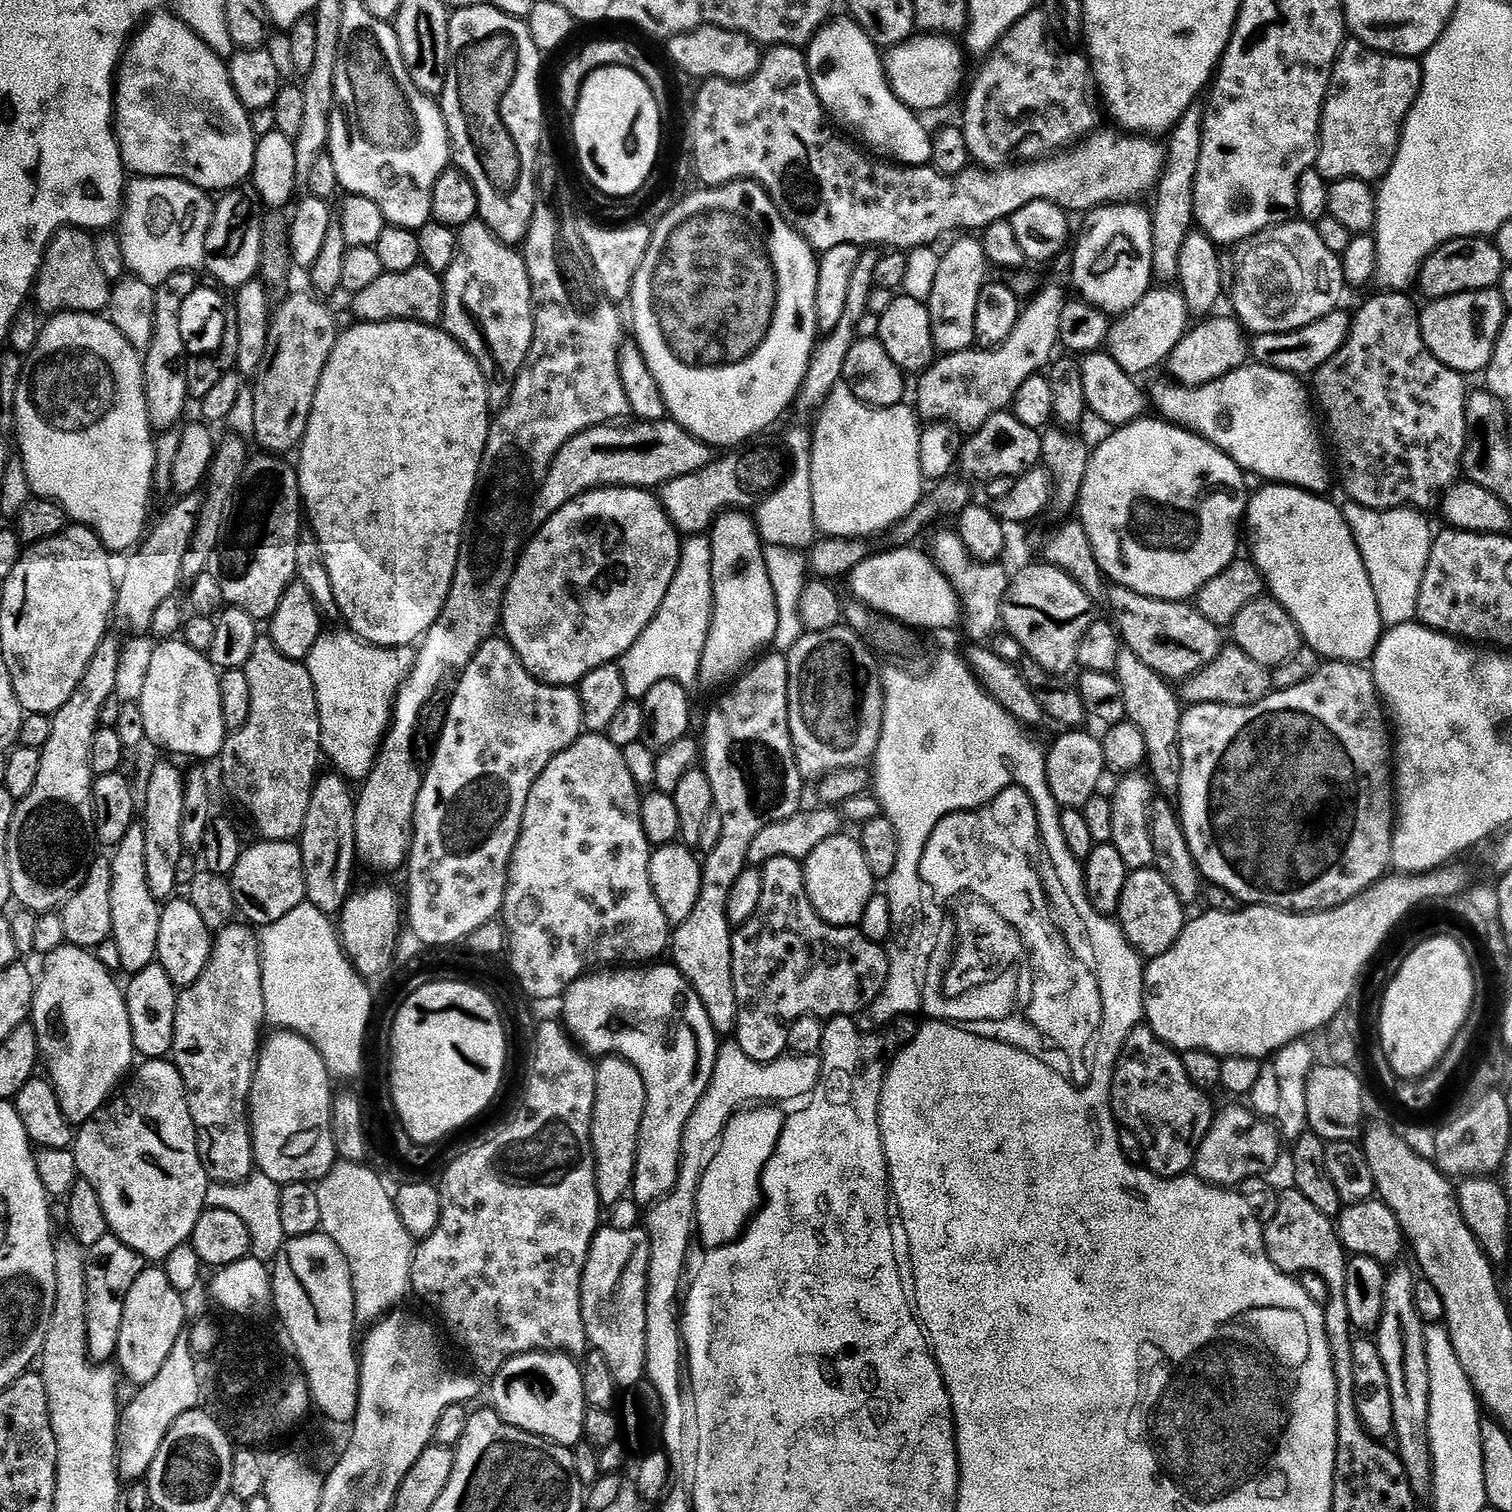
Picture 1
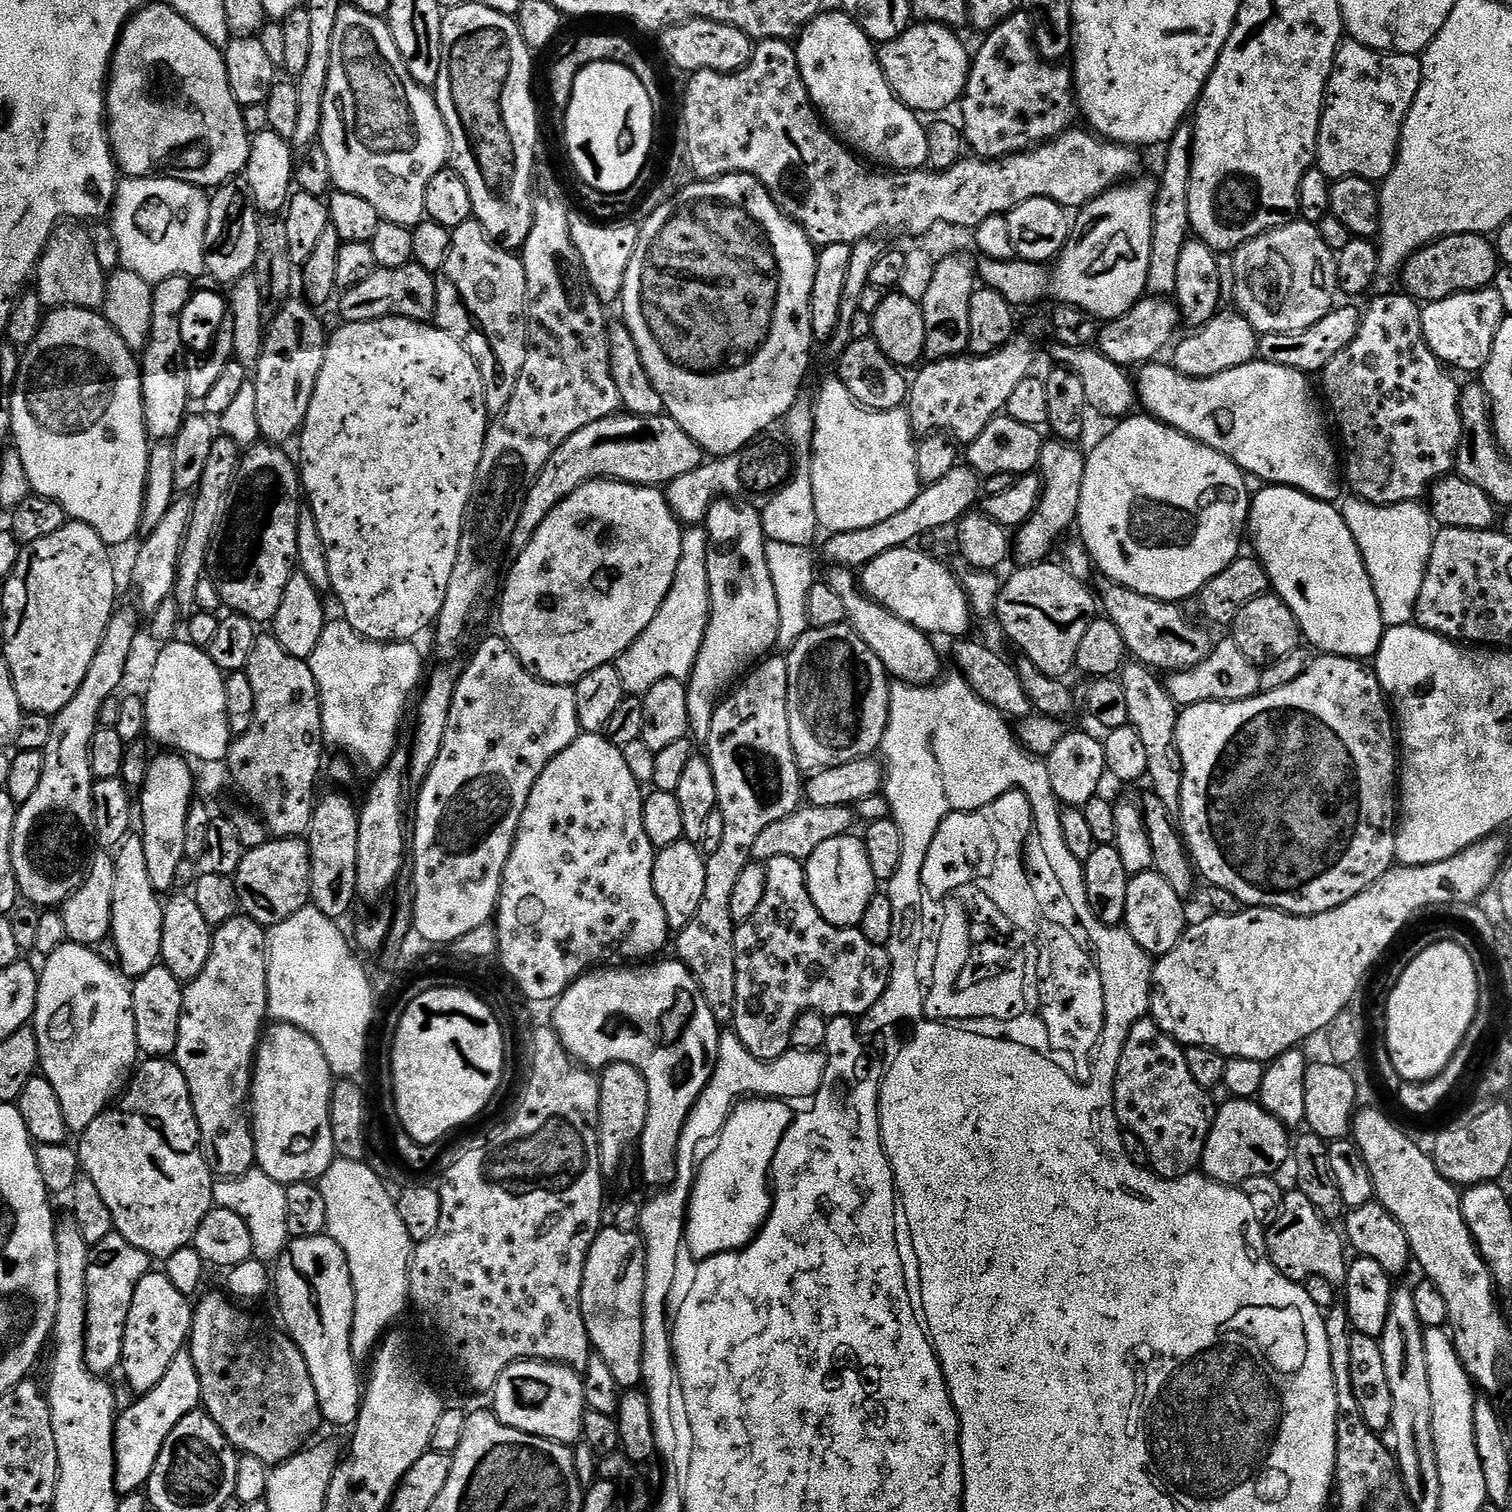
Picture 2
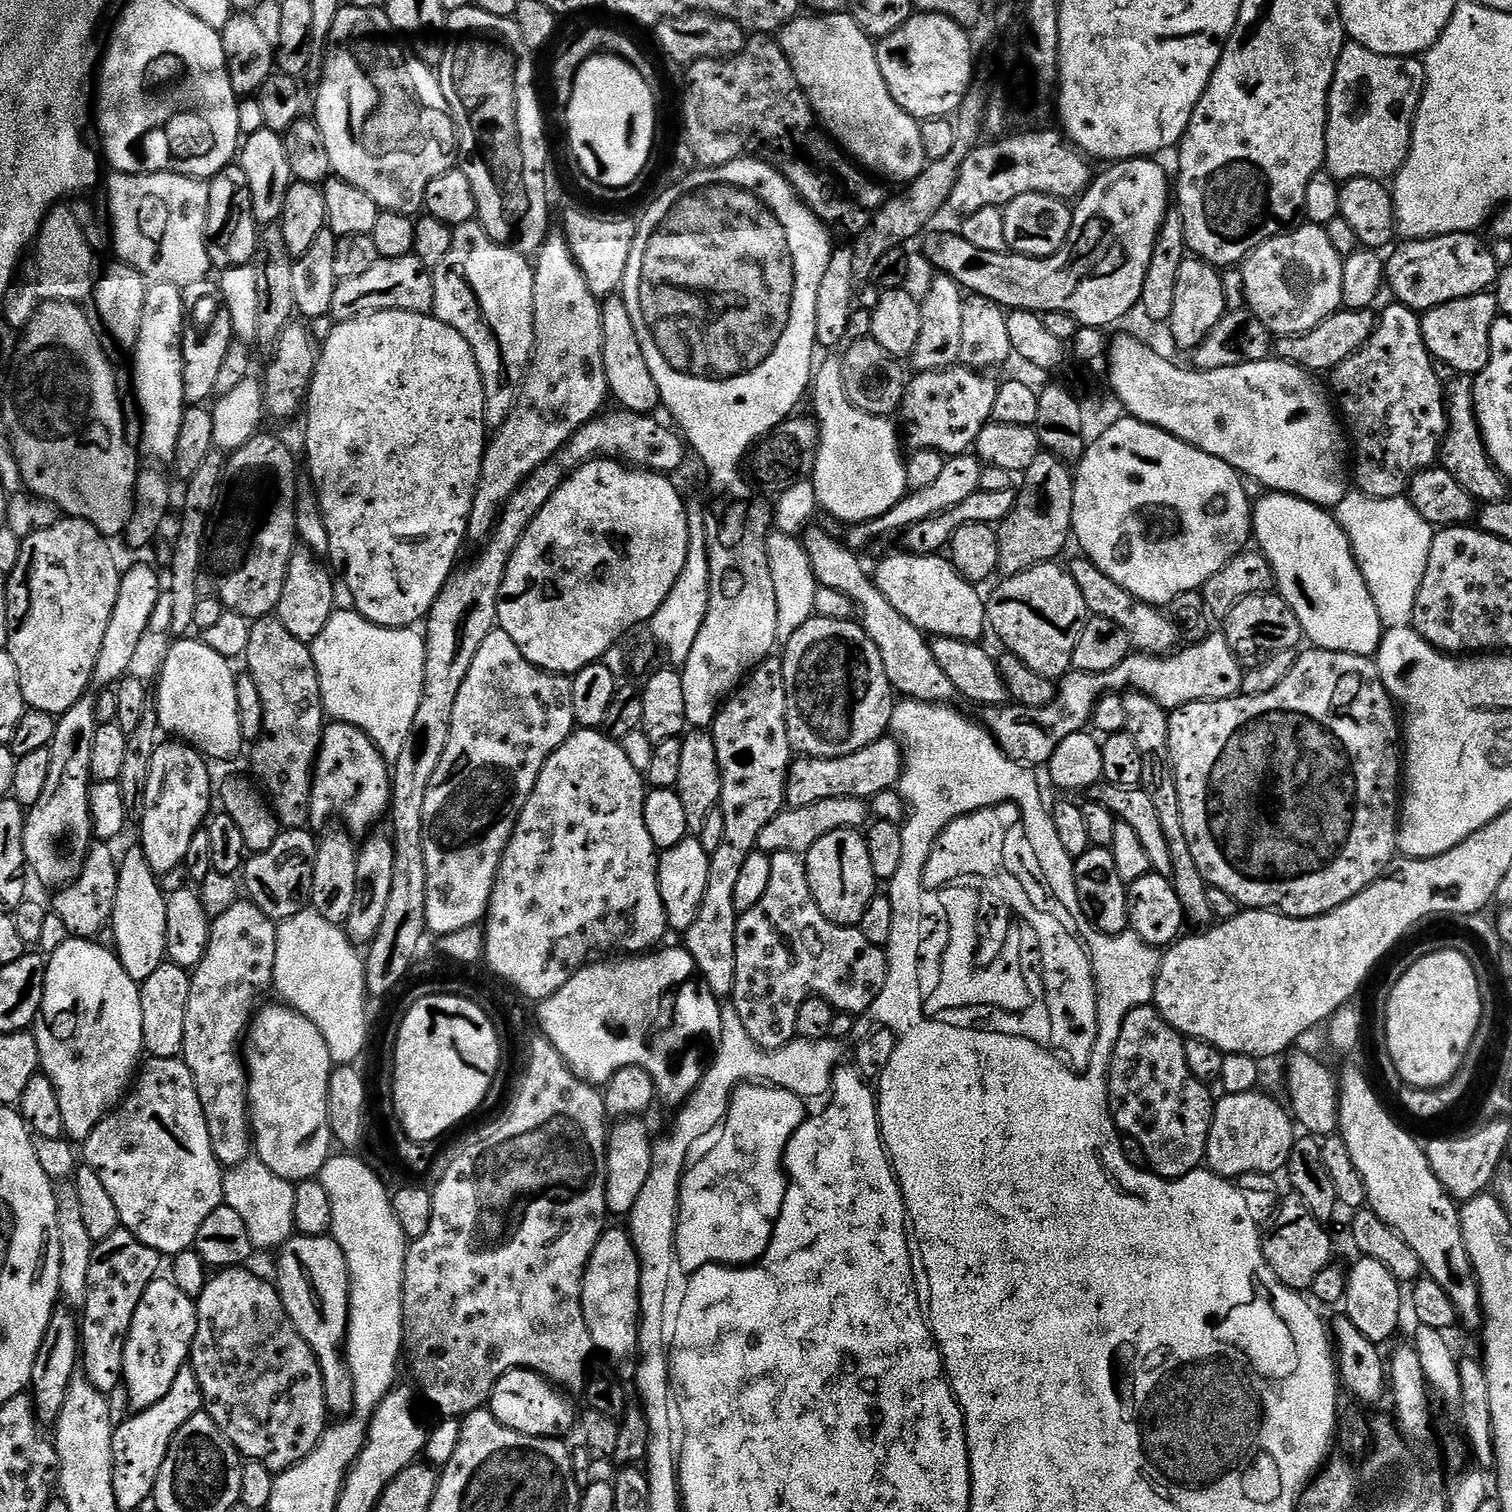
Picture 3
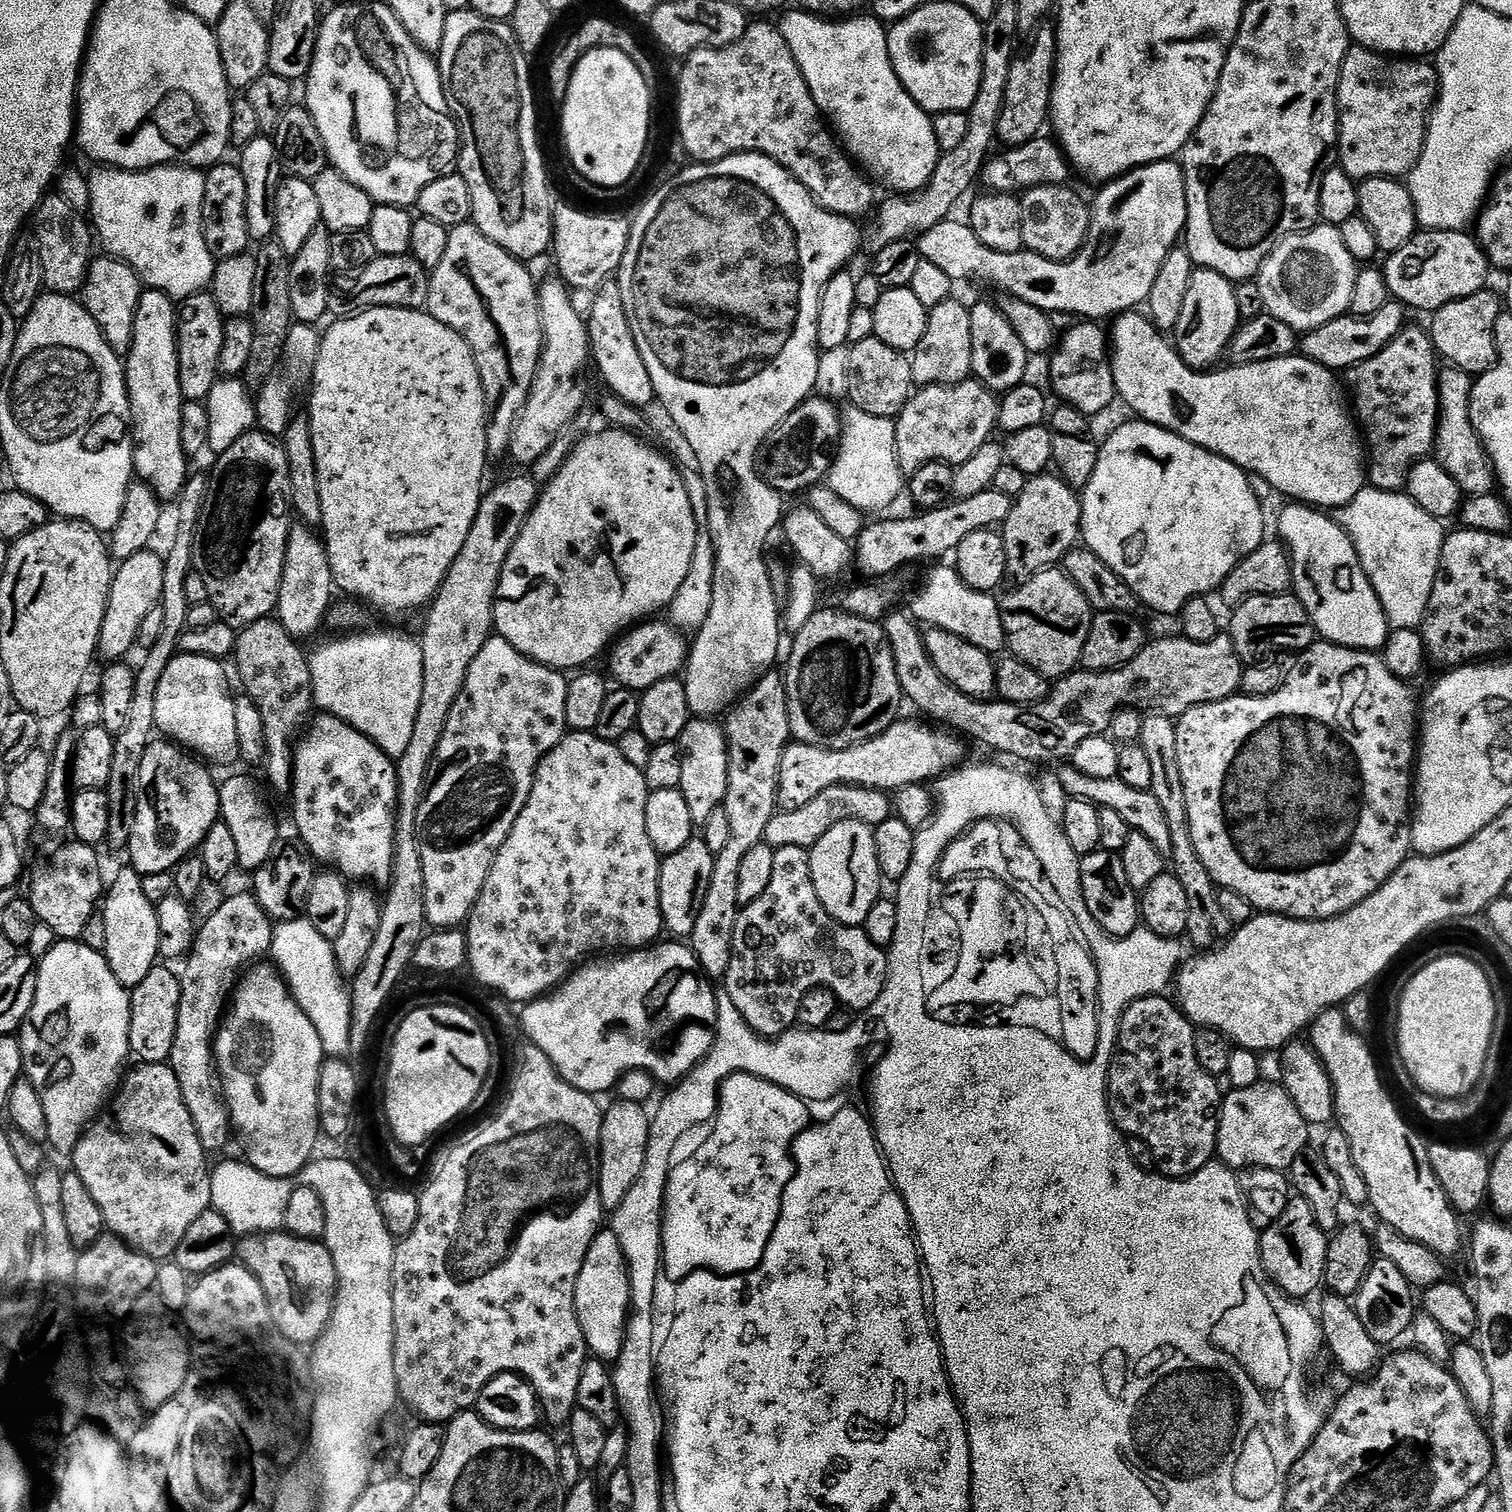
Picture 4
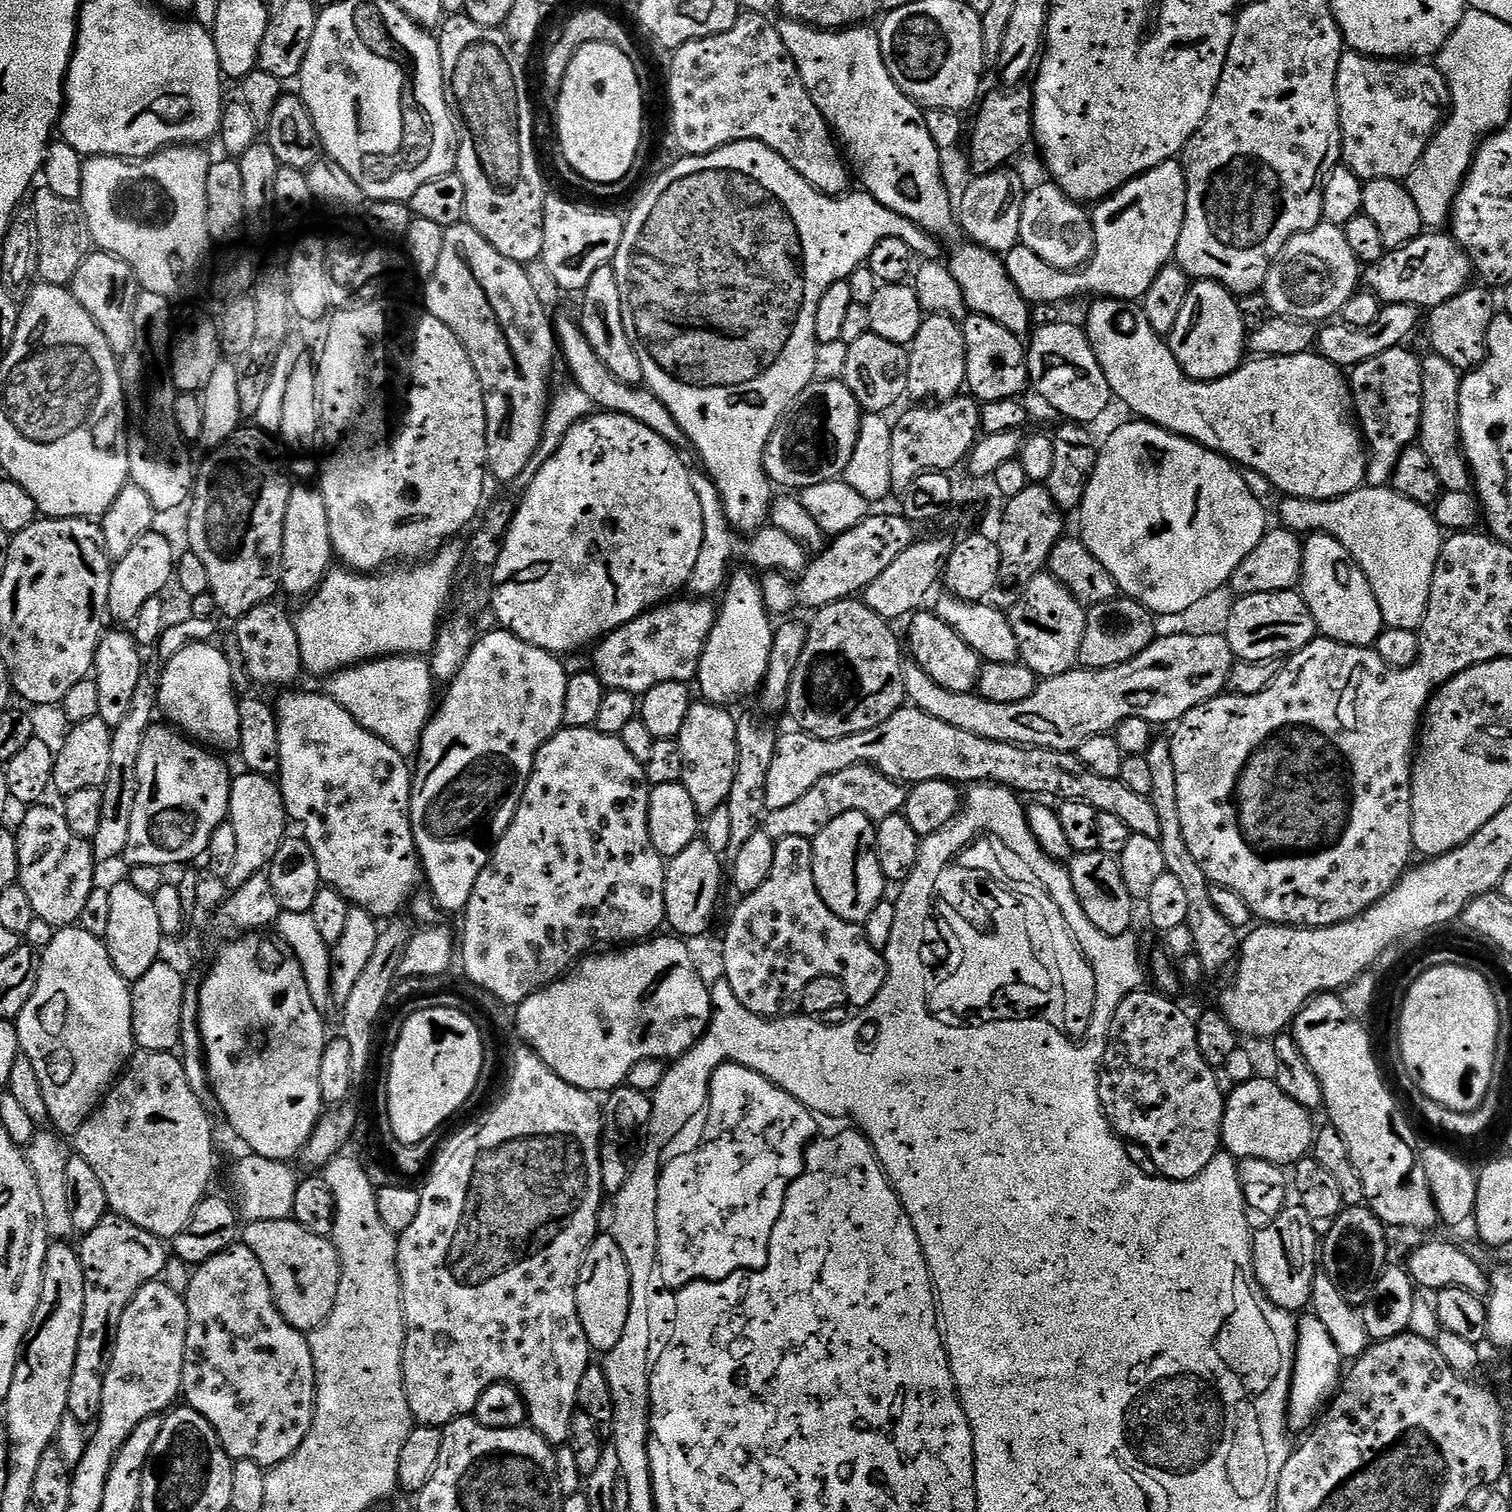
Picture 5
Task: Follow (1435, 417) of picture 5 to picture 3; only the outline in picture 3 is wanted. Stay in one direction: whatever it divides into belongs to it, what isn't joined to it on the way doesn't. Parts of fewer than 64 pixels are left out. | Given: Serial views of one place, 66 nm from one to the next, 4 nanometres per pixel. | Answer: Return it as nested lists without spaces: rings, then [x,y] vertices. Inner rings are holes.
[[[1456,374],[1452,381],[1446,384],[1446,403],[1448,405],[1448,432],[1444,442],[1440,445],[1439,463],[1466,490],[1472,499],[1484,504],[1493,504],[1499,500],[1509,499],[1509,481],[1496,468],[1496,463],[1484,445],[1480,423],[1476,417],[1476,403],[1474,402],[1474,380],[1468,374]]]

